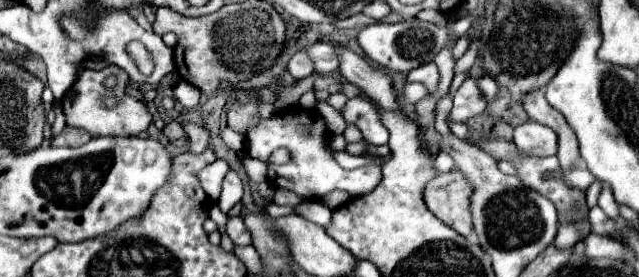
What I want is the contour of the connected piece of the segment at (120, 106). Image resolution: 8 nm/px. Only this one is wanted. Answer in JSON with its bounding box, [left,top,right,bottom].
[61,67,151,137]

